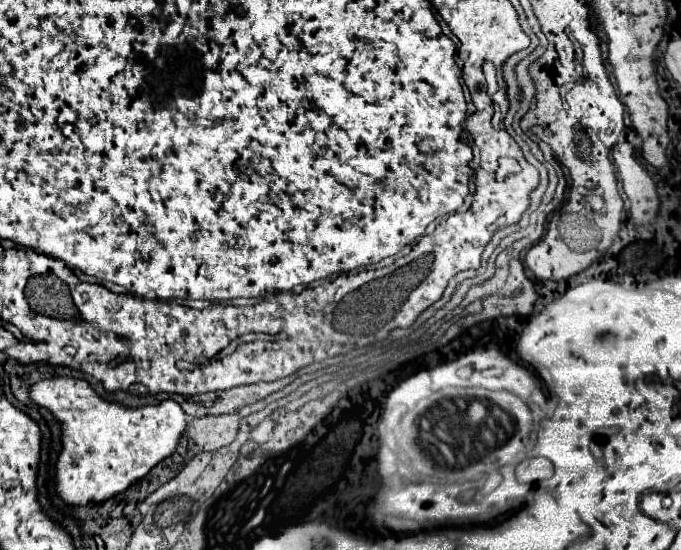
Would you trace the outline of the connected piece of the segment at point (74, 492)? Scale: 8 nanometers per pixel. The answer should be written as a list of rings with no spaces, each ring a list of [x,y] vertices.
[[[66,375],[34,383],[30,399],[48,409],[62,427],[56,495],[72,507],[104,503],[140,481],[156,463],[172,455],[188,421],[188,415],[172,399],[132,409],[122,403],[104,401],[86,379]]]

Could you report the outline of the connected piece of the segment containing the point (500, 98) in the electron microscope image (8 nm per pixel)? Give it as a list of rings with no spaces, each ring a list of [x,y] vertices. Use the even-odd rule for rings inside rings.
[[[498,73],[500,88],[494,93],[494,102],[500,107],[501,113],[504,116],[508,109],[509,103],[506,97],[506,84],[502,79],[501,73]]]

